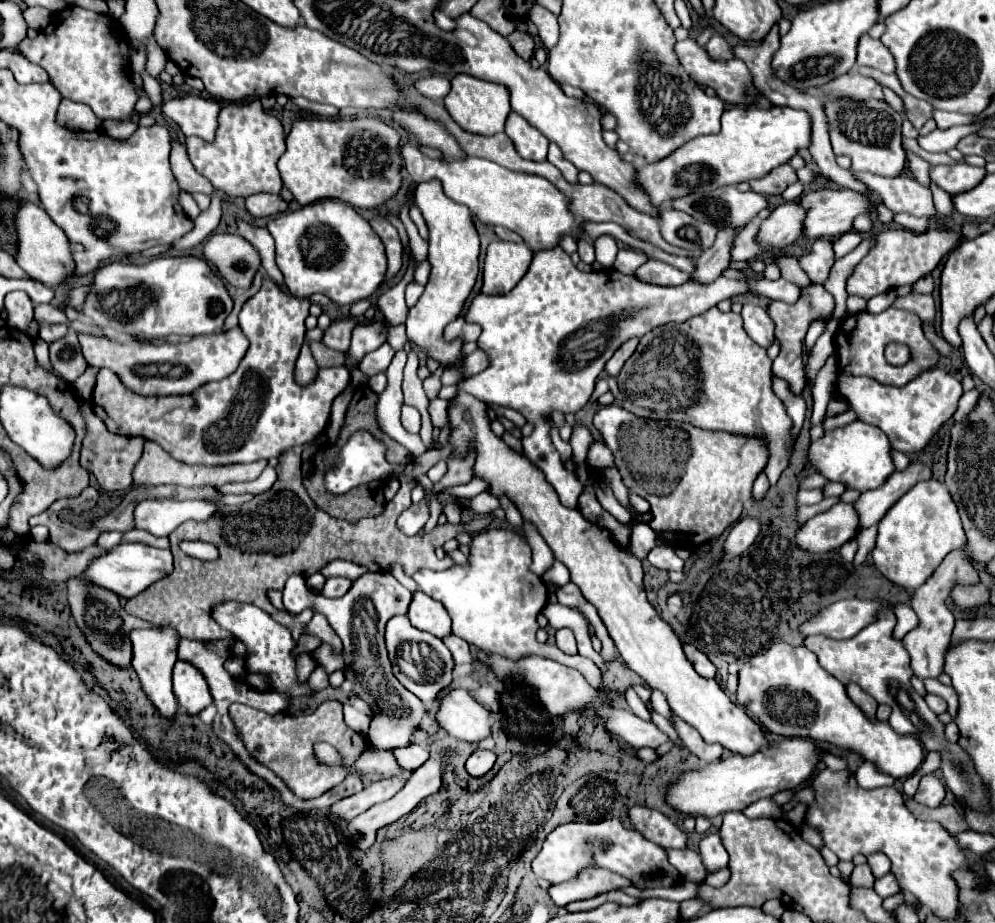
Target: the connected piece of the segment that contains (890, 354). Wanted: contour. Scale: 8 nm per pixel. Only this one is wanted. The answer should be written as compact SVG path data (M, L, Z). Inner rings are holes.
M889 344L885 348L885 358L893 364L893 366L901 366L901 364L907 364L907 360L911 358L909 352L907 352L907 346L903 344Z

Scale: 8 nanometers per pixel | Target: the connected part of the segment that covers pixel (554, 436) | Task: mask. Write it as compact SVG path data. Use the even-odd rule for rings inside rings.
M547 418L547 424L551 426L551 430L549 430L549 436L551 436L551 440L561 455L562 462L565 462L567 458L570 458L572 455L572 448L568 442L564 442L560 435L558 429L555 427L555 424L553 424L553 420L551 418Z

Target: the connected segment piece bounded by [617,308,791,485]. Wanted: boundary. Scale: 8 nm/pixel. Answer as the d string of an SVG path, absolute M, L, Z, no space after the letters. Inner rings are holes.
M711 308L699 316L689 318L683 324L667 324L663 328L657 328L655 332L649 332L639 340L635 354L625 362L623 370L617 376L617 384L621 390L623 406L637 416L653 420L679 420L707 430L765 436L771 450L765 474L771 485L778 481L781 472L789 464L791 450L787 448L787 440L791 418L787 416L783 402L771 390L771 360L765 348L761 348L747 336L739 314L723 314L717 308Z

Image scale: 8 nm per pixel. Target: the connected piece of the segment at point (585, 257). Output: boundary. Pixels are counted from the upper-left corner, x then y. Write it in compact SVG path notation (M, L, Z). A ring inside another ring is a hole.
M579 240L577 242L579 244L579 256L581 256L581 260L583 262L587 262L587 264L593 264L593 260L595 260L595 248L593 248L593 242L591 240Z

